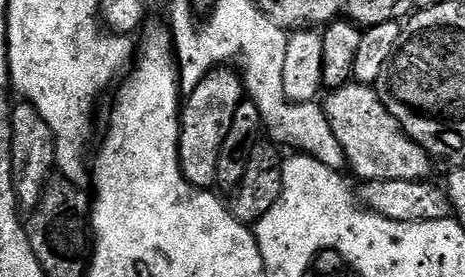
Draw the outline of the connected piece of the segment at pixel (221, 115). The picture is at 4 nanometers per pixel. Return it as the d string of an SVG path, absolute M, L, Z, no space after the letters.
M230 66L211 70L202 79L200 86L196 86L193 92L185 97L180 108L182 129L178 153L180 170L192 186L210 190L217 185L216 166L220 158L220 150L224 146L224 138L228 138L232 118L236 118L236 110L242 105L243 99L244 85L241 75Z

